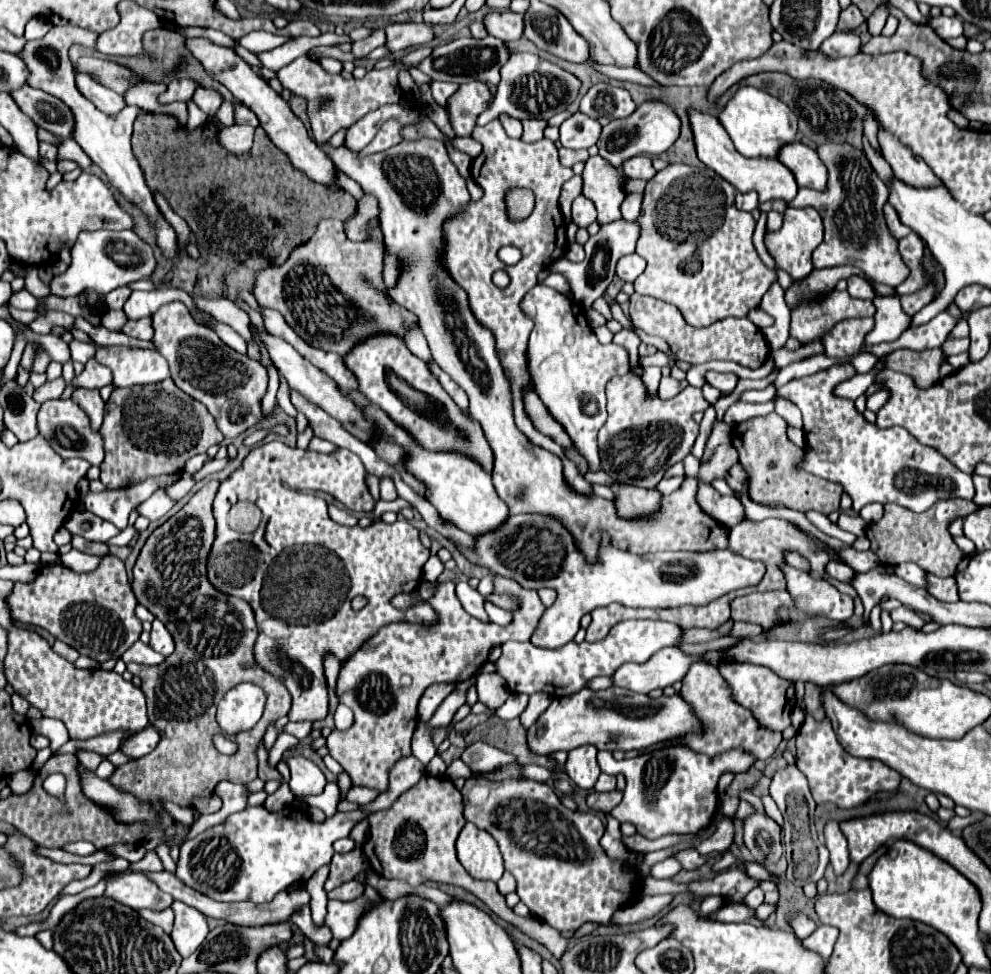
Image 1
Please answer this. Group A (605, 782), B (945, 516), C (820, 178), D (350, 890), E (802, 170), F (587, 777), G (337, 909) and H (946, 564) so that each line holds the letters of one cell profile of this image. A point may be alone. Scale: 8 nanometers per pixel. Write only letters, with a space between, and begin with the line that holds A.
A
B H
C E
D
F
G

